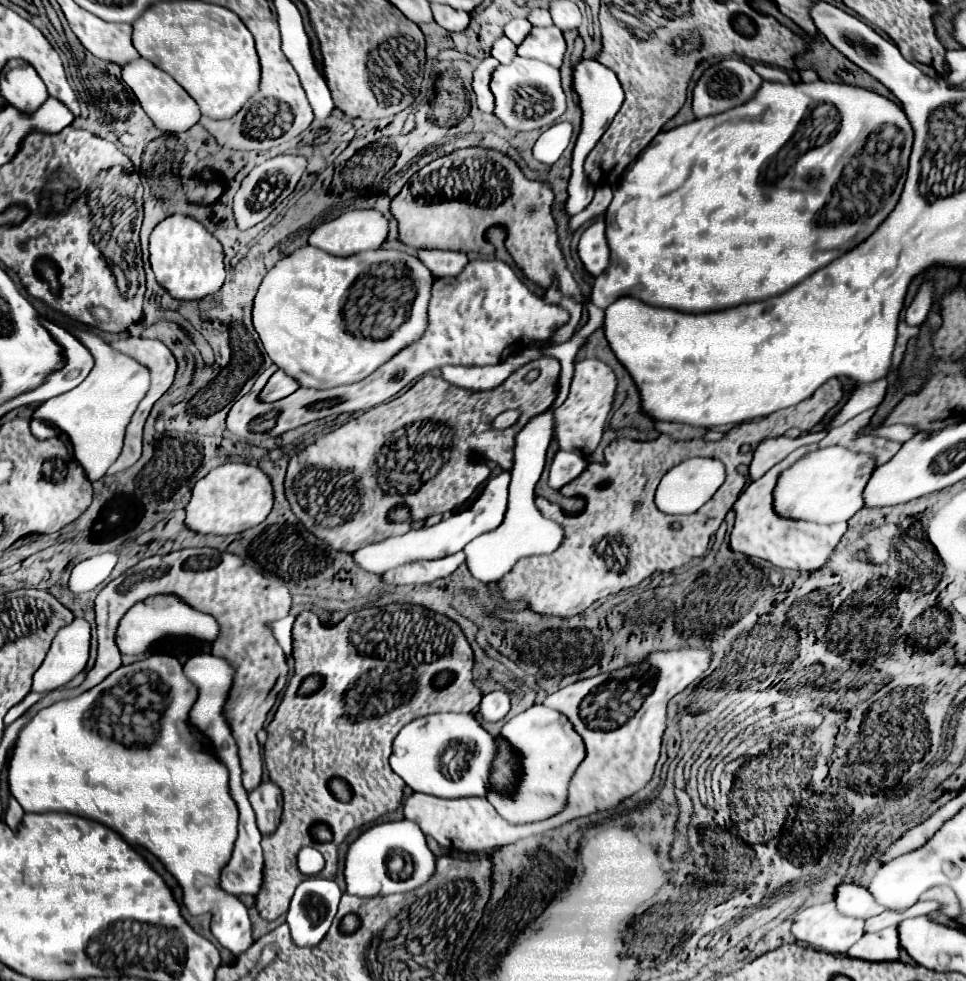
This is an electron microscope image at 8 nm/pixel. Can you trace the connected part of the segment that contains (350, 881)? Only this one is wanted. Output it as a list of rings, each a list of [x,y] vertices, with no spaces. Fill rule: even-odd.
[[[400,820],[400,822],[384,822],[376,824],[370,830],[366,830],[356,842],[350,844],[348,856],[346,856],[346,890],[354,896],[386,896],[396,892],[410,892],[426,884],[436,872],[436,856],[428,848],[426,834],[422,828],[412,820]],[[392,852],[406,852],[414,860],[414,872],[408,880],[394,880],[388,872],[388,860]]]

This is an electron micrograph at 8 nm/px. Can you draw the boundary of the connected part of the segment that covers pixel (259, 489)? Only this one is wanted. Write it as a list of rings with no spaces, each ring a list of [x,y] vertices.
[[[222,464],[198,480],[192,488],[192,498],[186,510],[186,528],[196,534],[228,536],[248,530],[266,518],[272,510],[272,486],[268,476],[248,464]]]

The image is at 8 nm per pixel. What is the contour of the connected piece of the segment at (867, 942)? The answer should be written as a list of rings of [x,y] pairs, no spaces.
[[[892,926],[878,934],[864,936],[862,942],[856,942],[848,950],[848,956],[868,960],[868,962],[898,962],[900,950],[902,946],[898,940],[898,926]]]

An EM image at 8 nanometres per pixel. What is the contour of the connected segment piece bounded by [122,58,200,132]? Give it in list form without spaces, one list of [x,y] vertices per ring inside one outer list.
[[[136,58],[128,64],[124,64],[122,66],[122,80],[132,88],[138,102],[142,104],[144,112],[150,116],[150,120],[160,130],[186,132],[188,128],[192,128],[200,120],[200,108],[194,102],[194,98],[174,78],[170,78],[170,74],[156,68],[152,62],[148,62],[144,58]]]

